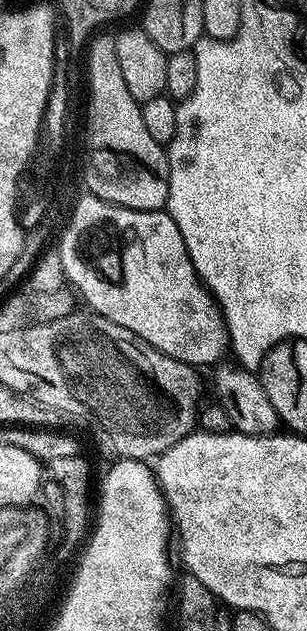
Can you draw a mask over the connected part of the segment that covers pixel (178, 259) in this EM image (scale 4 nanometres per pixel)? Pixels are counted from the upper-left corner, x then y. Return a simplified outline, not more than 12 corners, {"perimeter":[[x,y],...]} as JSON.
{"perimeter":[[91,194],[60,236],[95,315],[219,365],[220,305],[178,222]]}

